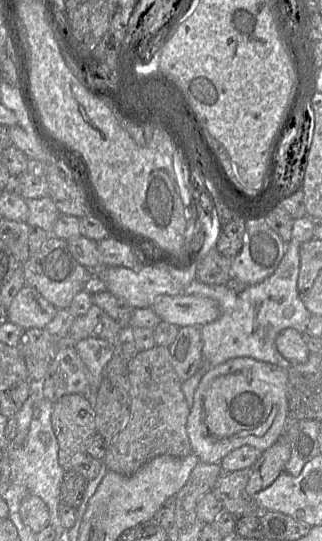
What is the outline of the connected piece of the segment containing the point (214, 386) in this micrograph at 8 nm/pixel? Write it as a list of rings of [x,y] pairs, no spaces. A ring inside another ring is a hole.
[[[249,357],[232,358],[207,370],[194,393],[186,423],[192,453],[200,462],[213,464],[242,446],[266,451],[282,437],[289,421],[287,385],[287,368]]]

